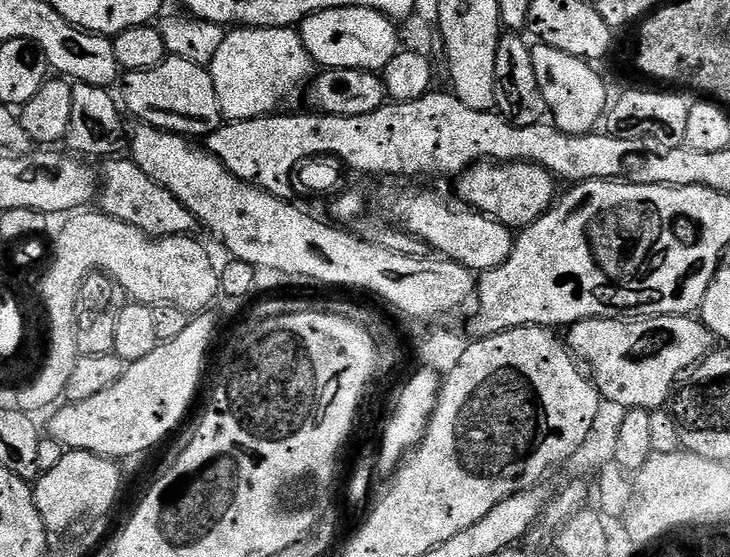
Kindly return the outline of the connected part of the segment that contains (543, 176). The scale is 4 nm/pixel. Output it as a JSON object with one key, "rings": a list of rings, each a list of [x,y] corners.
{"rings":[[[477,162],[459,173],[456,182],[456,192],[467,207],[513,230],[523,230],[533,224],[558,196],[557,177],[542,166],[523,162]]]}

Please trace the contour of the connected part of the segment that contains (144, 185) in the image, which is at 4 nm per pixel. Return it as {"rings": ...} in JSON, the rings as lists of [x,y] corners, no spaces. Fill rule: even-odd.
{"rings":[[[112,158],[105,164],[108,165],[105,166],[104,176],[102,172],[102,179],[98,184],[98,208],[105,216],[126,222],[153,238],[195,233],[195,228],[198,228],[196,216],[190,214],[190,210],[186,210],[186,206],[182,206],[182,202],[178,202],[178,198],[174,198],[174,194],[170,194],[166,186],[158,186],[158,182],[154,182],[154,178],[150,178],[131,158]]]}

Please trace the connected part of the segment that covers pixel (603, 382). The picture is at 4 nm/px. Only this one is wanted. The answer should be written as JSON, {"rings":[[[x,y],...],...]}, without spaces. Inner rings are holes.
{"rings":[[[645,316],[643,318],[590,318],[567,329],[566,343],[573,356],[586,365],[603,399],[630,408],[662,408],[669,403],[678,381],[696,367],[714,348],[712,331],[704,321],[692,316]]]}

